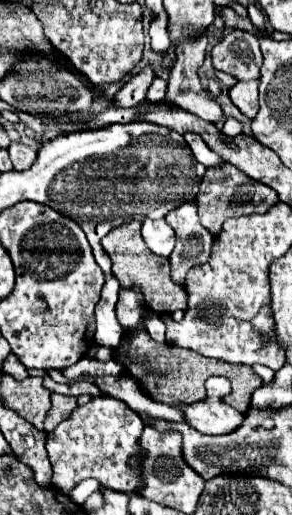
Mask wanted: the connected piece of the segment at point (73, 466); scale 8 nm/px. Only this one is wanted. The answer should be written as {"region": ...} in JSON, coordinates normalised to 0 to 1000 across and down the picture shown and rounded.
{"region":[[[346,767],[346,771],[318,771],[298,786],[277,786],[250,798],[243,814],[223,814],[216,821],[202,821],[168,845],[161,845],[161,880],[168,880],[168,895],[182,903],[182,946],[202,950],[209,957],[236,961],[236,953],[284,930],[318,926],[339,934],[346,953],[360,950],[387,950],[387,953],[414,953],[414,957],[469,957],[497,938],[483,930],[483,918],[469,915],[469,907],[449,903],[449,891],[462,891],[462,883],[483,891],[497,880],[476,864],[476,845],[490,841],[490,817],[476,814],[469,802],[455,802],[421,779],[401,779],[373,767]]]}

